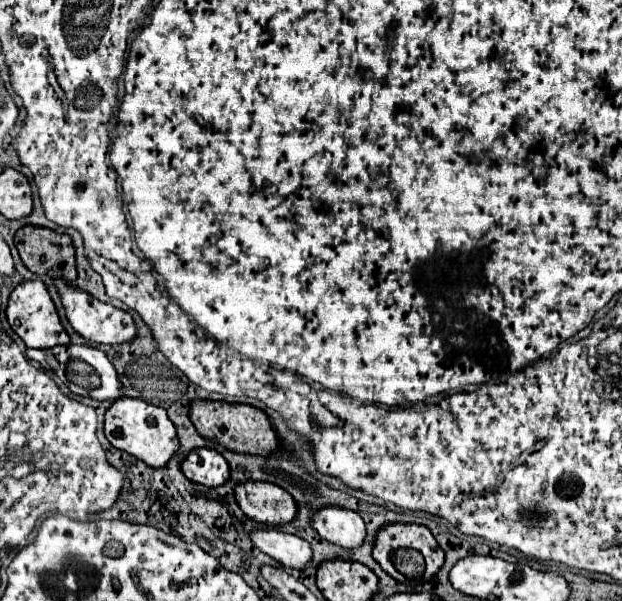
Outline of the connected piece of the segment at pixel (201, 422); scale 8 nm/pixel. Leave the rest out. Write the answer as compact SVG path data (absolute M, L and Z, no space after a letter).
M192 399L190 403L190 419L196 427L196 431L216 441L218 445L238 451L238 453L250 453L250 455L268 455L270 451L280 449L280 441L276 439L276 431L270 427L270 421L264 411L254 409L250 405L238 405L238 403L226 403L226 401L204 401L204 399Z

